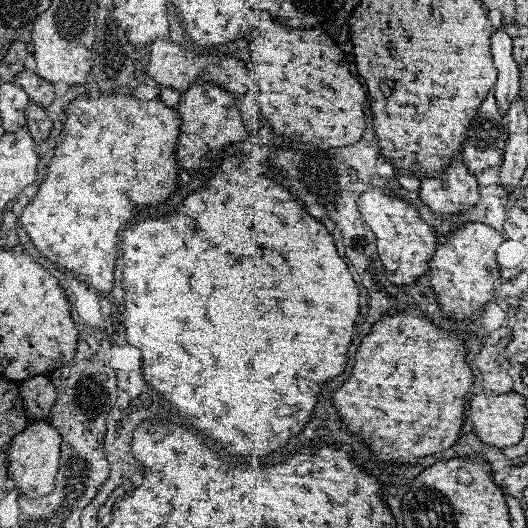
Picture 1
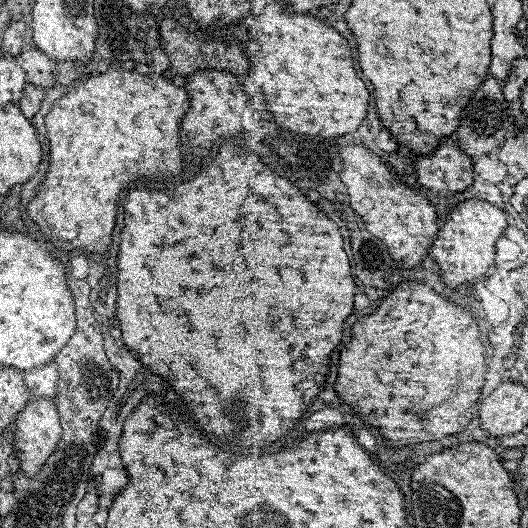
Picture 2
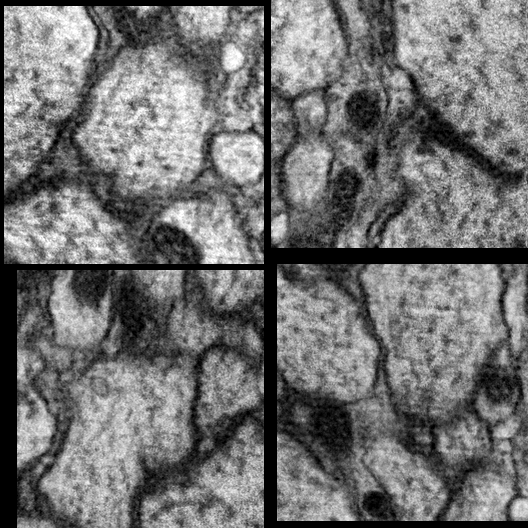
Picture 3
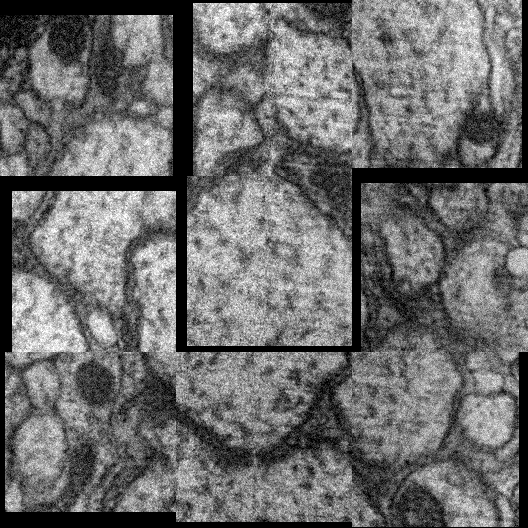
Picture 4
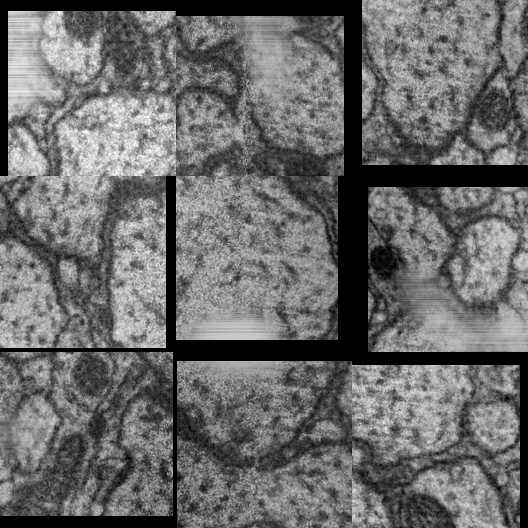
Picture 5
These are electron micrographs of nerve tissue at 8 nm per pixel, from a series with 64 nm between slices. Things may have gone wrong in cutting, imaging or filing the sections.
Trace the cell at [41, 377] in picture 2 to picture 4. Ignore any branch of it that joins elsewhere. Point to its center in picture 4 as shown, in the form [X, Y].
[43, 388]

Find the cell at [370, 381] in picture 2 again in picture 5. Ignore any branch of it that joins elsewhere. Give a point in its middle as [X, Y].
[402, 390]

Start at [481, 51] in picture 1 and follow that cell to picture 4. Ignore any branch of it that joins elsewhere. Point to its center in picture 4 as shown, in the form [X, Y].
[417, 39]

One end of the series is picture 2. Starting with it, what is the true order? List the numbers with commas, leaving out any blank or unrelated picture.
2, 5, 3, 1, 4

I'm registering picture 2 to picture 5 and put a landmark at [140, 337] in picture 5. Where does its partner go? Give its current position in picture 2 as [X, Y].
[151, 341]

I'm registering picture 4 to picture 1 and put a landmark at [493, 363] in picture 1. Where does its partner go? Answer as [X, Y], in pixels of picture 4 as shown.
[483, 362]

